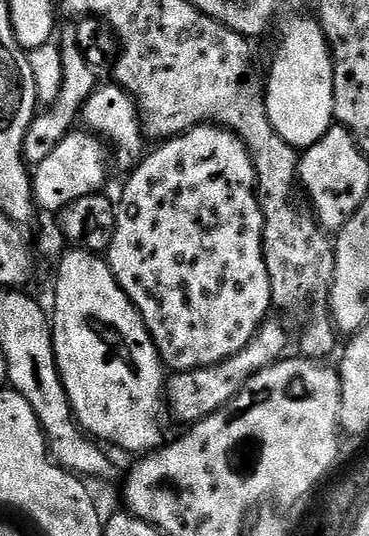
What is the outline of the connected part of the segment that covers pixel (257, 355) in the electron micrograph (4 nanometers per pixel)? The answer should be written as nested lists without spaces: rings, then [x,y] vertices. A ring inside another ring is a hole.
[[[268,319],[259,326],[253,339],[241,351],[237,351],[237,355],[209,367],[190,369],[184,373],[176,372],[172,376],[175,378],[172,381],[170,378],[165,385],[166,408],[177,420],[184,421],[184,426],[190,427],[195,422],[213,415],[213,411],[225,407],[225,403],[232,401],[241,391],[241,387],[245,387],[245,383],[249,383],[253,375],[257,375],[257,371],[275,364],[286,354],[283,353],[286,349],[286,327],[279,321]]]

